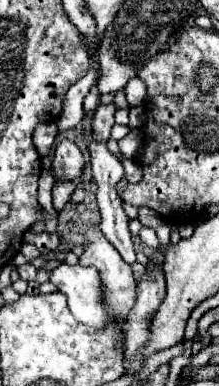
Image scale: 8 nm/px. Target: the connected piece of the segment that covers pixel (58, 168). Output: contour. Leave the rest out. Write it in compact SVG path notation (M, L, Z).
M63 139L57 149L55 149L55 155L53 155L53 165L51 165L51 173L55 177L55 181L75 181L83 175L83 169L85 169L85 159L83 159L83 153L81 149Z

